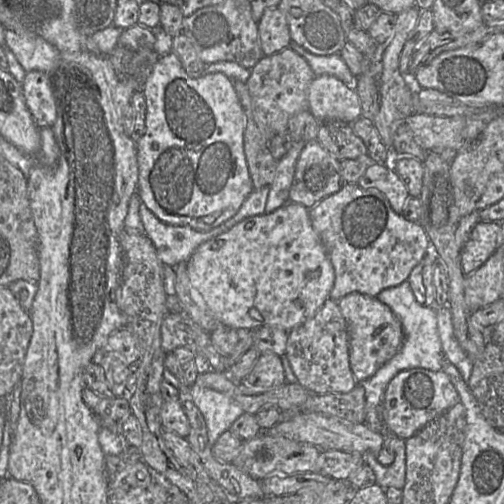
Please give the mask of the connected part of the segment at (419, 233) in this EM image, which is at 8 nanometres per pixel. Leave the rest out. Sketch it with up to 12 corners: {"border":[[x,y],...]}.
{"border":[[344,183],[309,208],[329,295],[376,297],[432,252],[385,194]]}

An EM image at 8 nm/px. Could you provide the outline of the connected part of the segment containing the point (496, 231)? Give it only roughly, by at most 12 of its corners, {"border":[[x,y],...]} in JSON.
{"border":[[479,221],[460,251],[465,276],[500,246],[501,223]]}

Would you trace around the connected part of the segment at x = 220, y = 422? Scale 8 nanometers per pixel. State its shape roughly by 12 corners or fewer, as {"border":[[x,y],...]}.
{"border":[[194,383],[211,446],[244,414],[229,395]]}

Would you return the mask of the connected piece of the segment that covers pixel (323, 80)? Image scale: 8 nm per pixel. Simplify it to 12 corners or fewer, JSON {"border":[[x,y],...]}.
{"border":[[328,74],[309,84],[307,110],[319,121],[362,118],[357,92]]}

